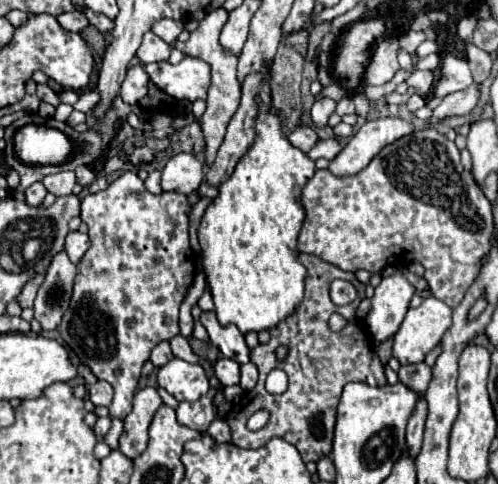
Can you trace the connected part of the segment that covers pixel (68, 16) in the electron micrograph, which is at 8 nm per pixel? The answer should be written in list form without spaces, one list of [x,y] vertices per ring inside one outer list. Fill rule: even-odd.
[[[77,10],[61,14],[61,16],[57,16],[57,20],[69,32],[81,32],[81,30],[85,30],[89,26],[89,20],[81,12],[77,12]]]

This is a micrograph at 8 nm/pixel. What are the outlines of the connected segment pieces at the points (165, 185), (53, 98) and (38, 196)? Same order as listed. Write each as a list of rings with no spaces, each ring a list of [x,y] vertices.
[[[175,154],[163,168],[161,188],[167,192],[191,194],[203,182],[203,164],[193,154]]]
[[[39,84],[37,86],[37,96],[43,100],[43,102],[49,102],[49,104],[53,104],[55,108],[59,106],[59,96],[47,86],[47,84]]]
[[[35,182],[35,184],[31,184],[31,186],[25,190],[25,200],[27,200],[29,206],[39,206],[39,204],[43,202],[45,194],[47,194],[45,186],[43,186],[41,182]]]

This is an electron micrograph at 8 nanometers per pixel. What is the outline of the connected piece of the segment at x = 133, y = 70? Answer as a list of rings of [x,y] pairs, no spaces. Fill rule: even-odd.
[[[135,64],[127,70],[127,78],[121,84],[119,96],[123,98],[123,102],[135,106],[147,94],[147,86],[149,86],[149,74],[141,64]]]

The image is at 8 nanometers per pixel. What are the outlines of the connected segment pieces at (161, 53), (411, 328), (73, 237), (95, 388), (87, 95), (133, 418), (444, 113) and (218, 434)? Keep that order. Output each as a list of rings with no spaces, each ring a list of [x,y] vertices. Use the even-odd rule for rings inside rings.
[[[145,32],[143,42],[137,50],[137,58],[141,64],[149,64],[149,62],[163,62],[169,58],[171,46],[165,44],[157,34],[153,32]]]
[[[429,296],[419,308],[409,308],[393,342],[393,356],[401,364],[423,362],[425,354],[433,350],[445,330],[451,326],[451,308]]]
[[[69,232],[67,240],[65,240],[65,252],[69,254],[69,260],[73,264],[77,264],[81,260],[81,256],[87,252],[89,248],[89,238],[87,234],[81,232]]]
[[[97,380],[97,384],[93,384],[89,388],[89,398],[95,406],[109,406],[113,400],[113,388],[109,382],[105,380]]]
[[[83,92],[81,98],[77,100],[77,104],[75,104],[73,108],[87,114],[87,112],[97,104],[97,100],[99,100],[99,94],[97,94],[97,92]]]
[[[151,386],[143,388],[135,394],[133,410],[125,418],[125,430],[119,438],[119,450],[127,458],[137,458],[139,454],[145,452],[147,442],[149,442],[147,430],[149,430],[149,424],[151,424],[151,420],[161,404],[163,404],[161,396]]]
[[[473,82],[469,88],[445,96],[443,102],[433,110],[433,116],[431,116],[429,124],[435,126],[437,122],[441,122],[445,118],[465,116],[465,114],[469,114],[477,106],[477,102],[479,102],[479,84]]]
[[[221,418],[213,420],[211,426],[207,428],[207,434],[215,440],[215,442],[229,442],[231,440],[231,432],[229,432],[229,424]]]

